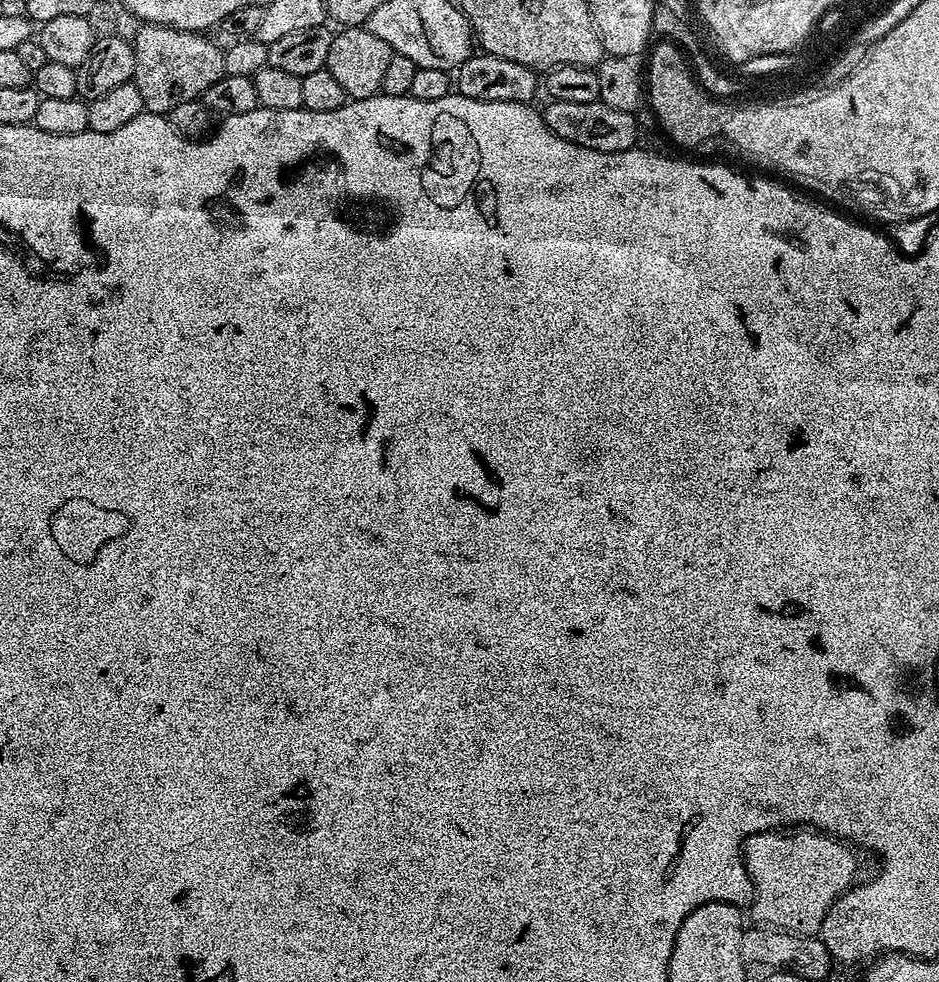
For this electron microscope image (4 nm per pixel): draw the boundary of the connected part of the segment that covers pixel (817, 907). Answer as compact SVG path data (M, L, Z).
M798 828L794 831L773 830L750 835L741 848L744 868L754 886L755 898L750 905L752 922L758 926L777 928L799 936L819 935L830 906L851 888L855 881L856 860L843 841L820 830Z

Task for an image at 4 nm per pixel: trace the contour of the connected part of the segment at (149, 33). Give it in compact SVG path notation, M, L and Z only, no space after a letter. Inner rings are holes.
M144 24L134 35L134 74L132 79L149 112L166 114L182 102L199 100L224 74L224 48L203 32L187 32L161 24Z

